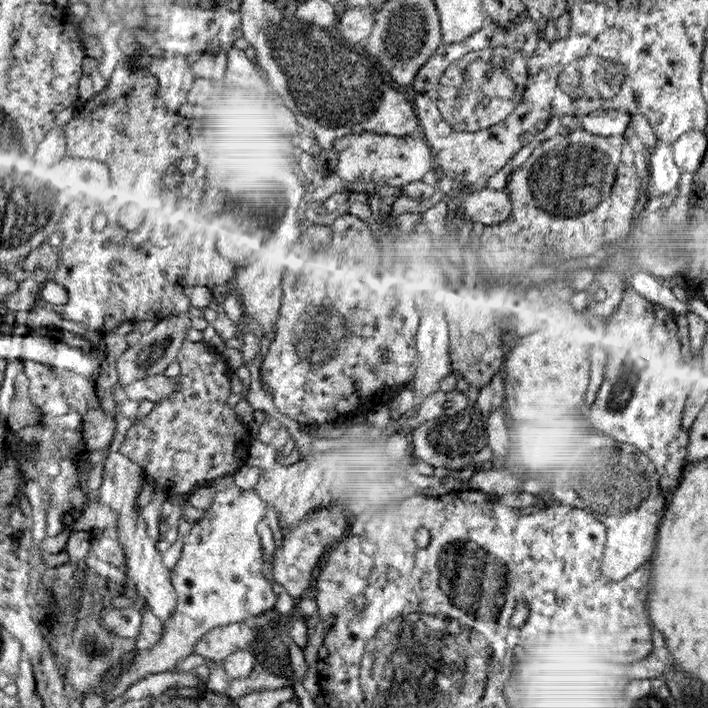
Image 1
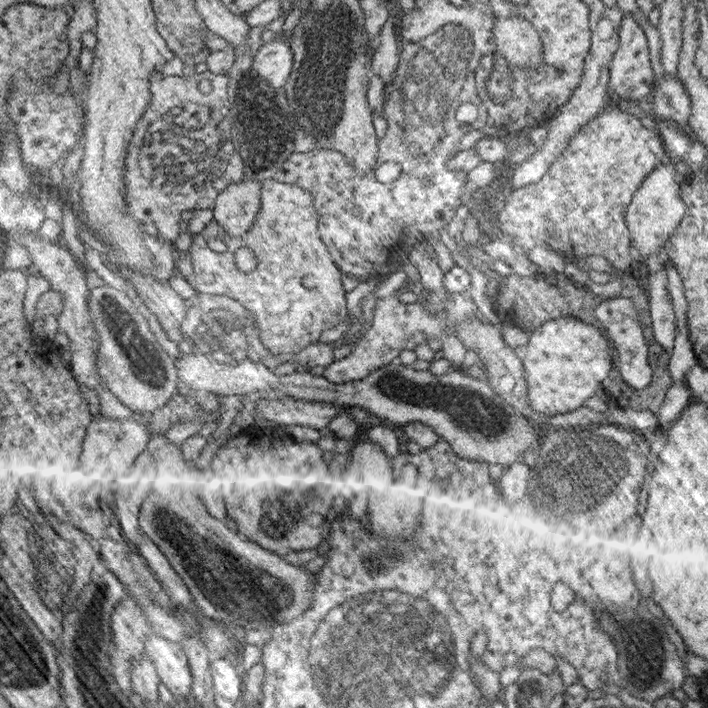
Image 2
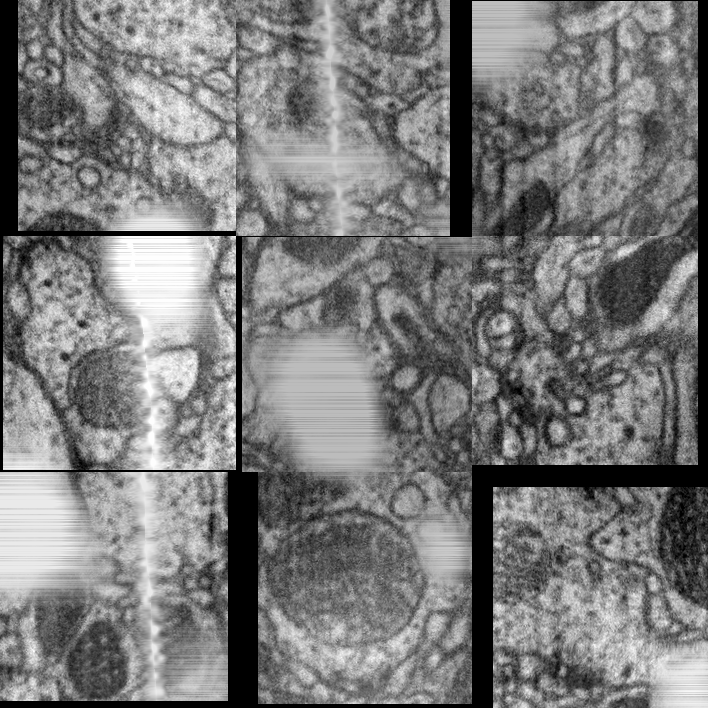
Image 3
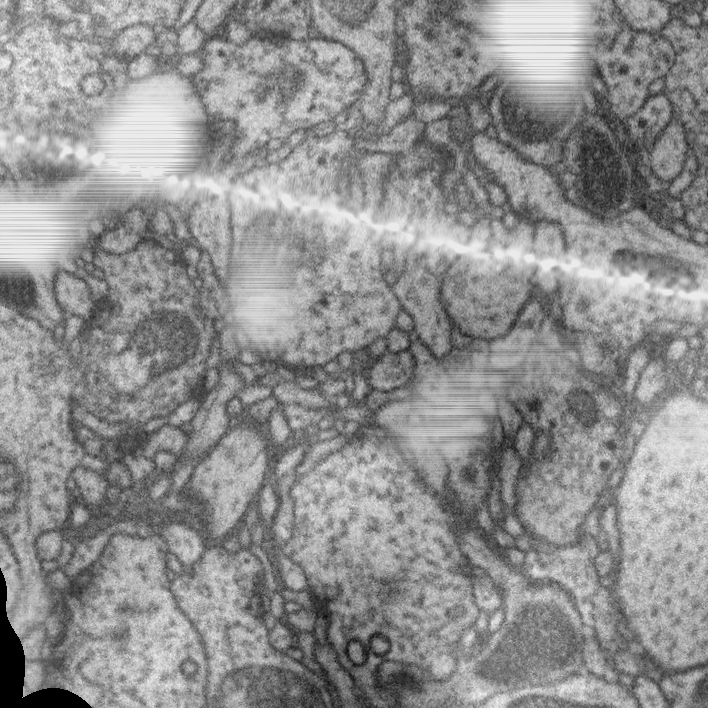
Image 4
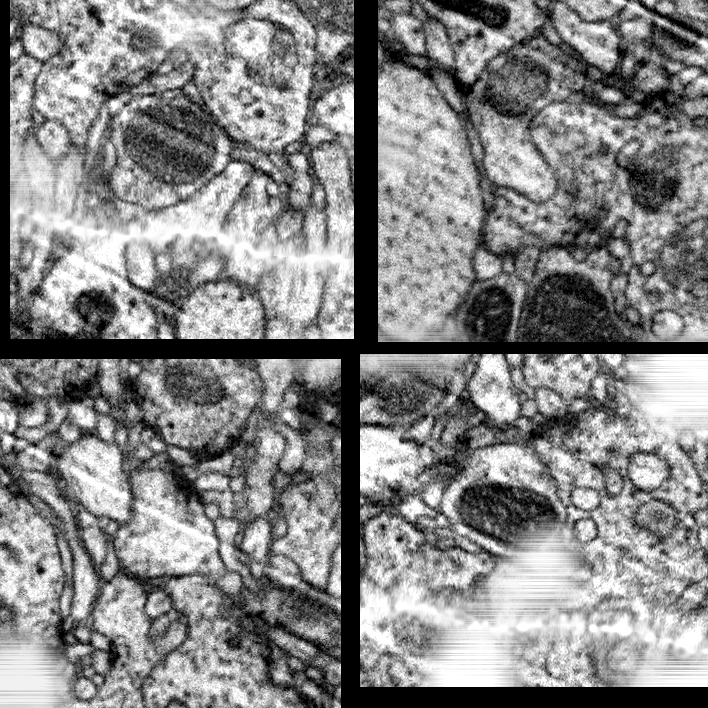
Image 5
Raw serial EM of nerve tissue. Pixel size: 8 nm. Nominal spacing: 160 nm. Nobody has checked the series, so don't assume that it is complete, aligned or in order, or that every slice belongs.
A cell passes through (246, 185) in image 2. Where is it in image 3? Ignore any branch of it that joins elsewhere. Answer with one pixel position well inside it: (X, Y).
(449, 401)

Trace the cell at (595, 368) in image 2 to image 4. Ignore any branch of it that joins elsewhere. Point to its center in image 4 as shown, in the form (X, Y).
(485, 295)

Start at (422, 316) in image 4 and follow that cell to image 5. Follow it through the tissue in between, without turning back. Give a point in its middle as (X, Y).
(290, 298)

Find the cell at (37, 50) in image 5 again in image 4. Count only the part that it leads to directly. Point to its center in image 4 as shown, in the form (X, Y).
(647, 12)

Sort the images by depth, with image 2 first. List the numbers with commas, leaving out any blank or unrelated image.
2, 3, 1, 5, 4

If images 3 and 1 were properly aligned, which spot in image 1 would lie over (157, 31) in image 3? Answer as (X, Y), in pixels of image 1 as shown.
(346, 371)

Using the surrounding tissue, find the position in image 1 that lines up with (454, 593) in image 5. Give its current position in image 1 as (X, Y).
(303, 299)

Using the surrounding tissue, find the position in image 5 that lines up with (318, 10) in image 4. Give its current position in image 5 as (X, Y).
(388, 388)

